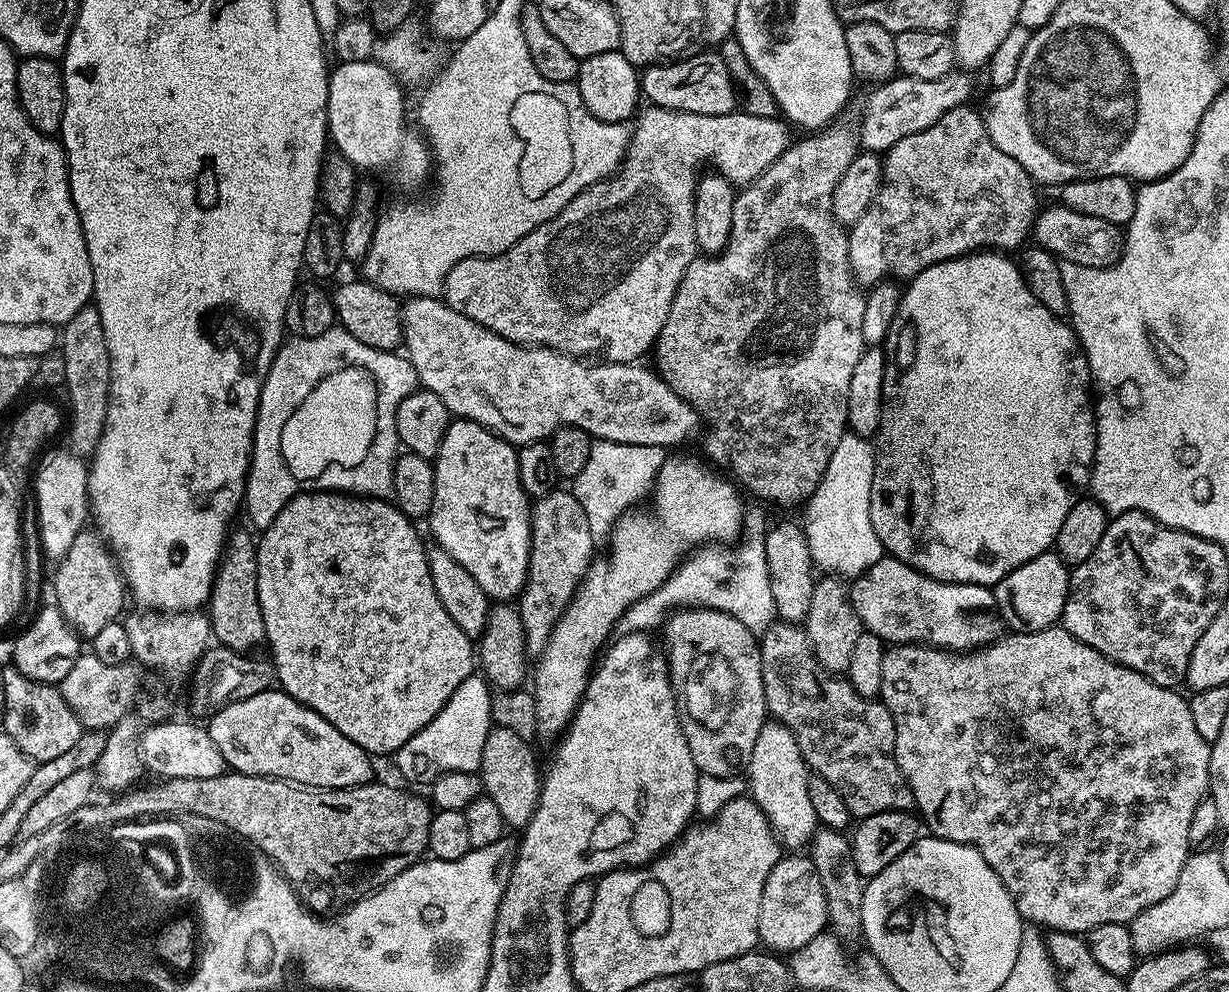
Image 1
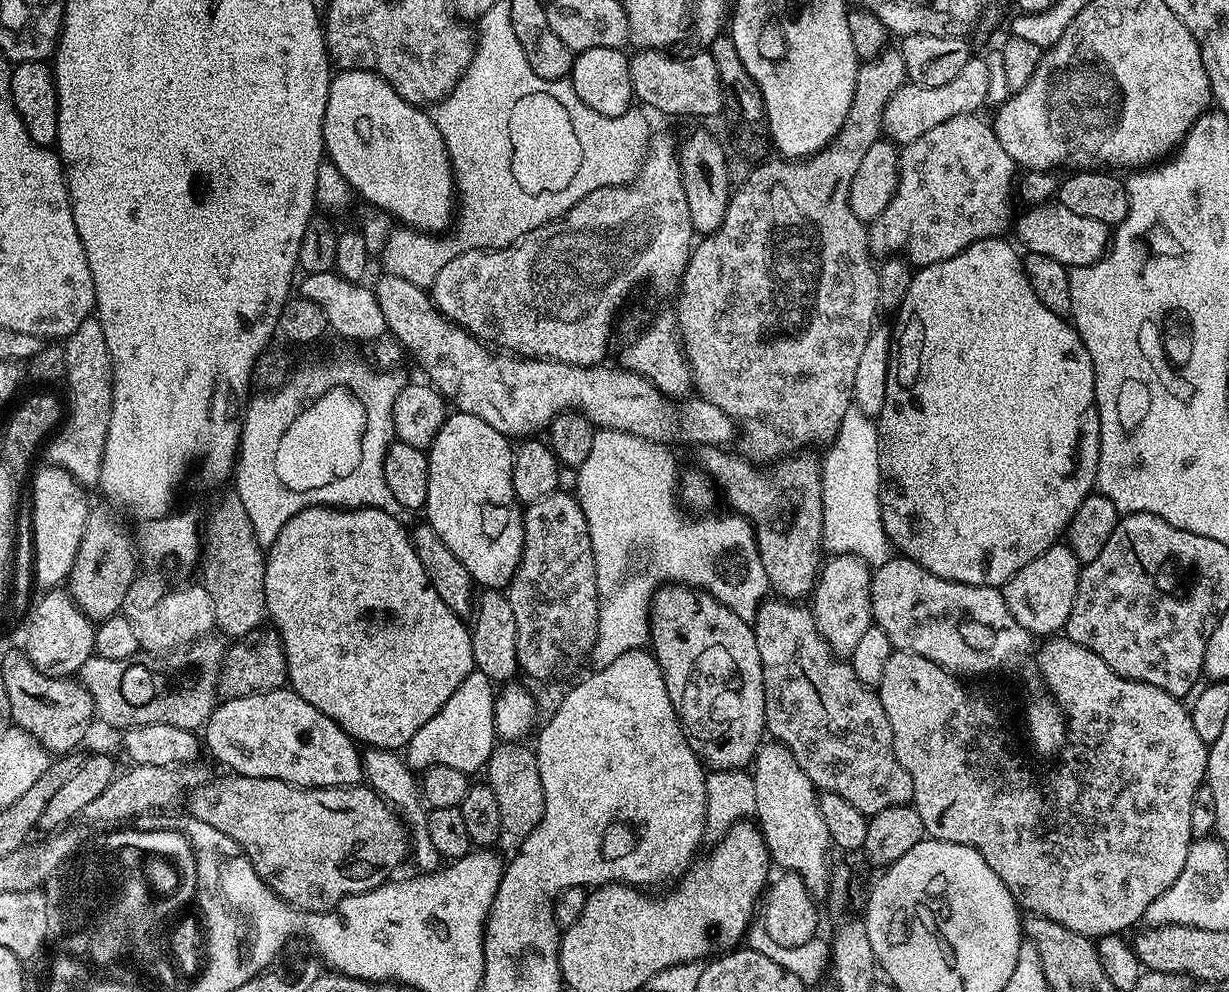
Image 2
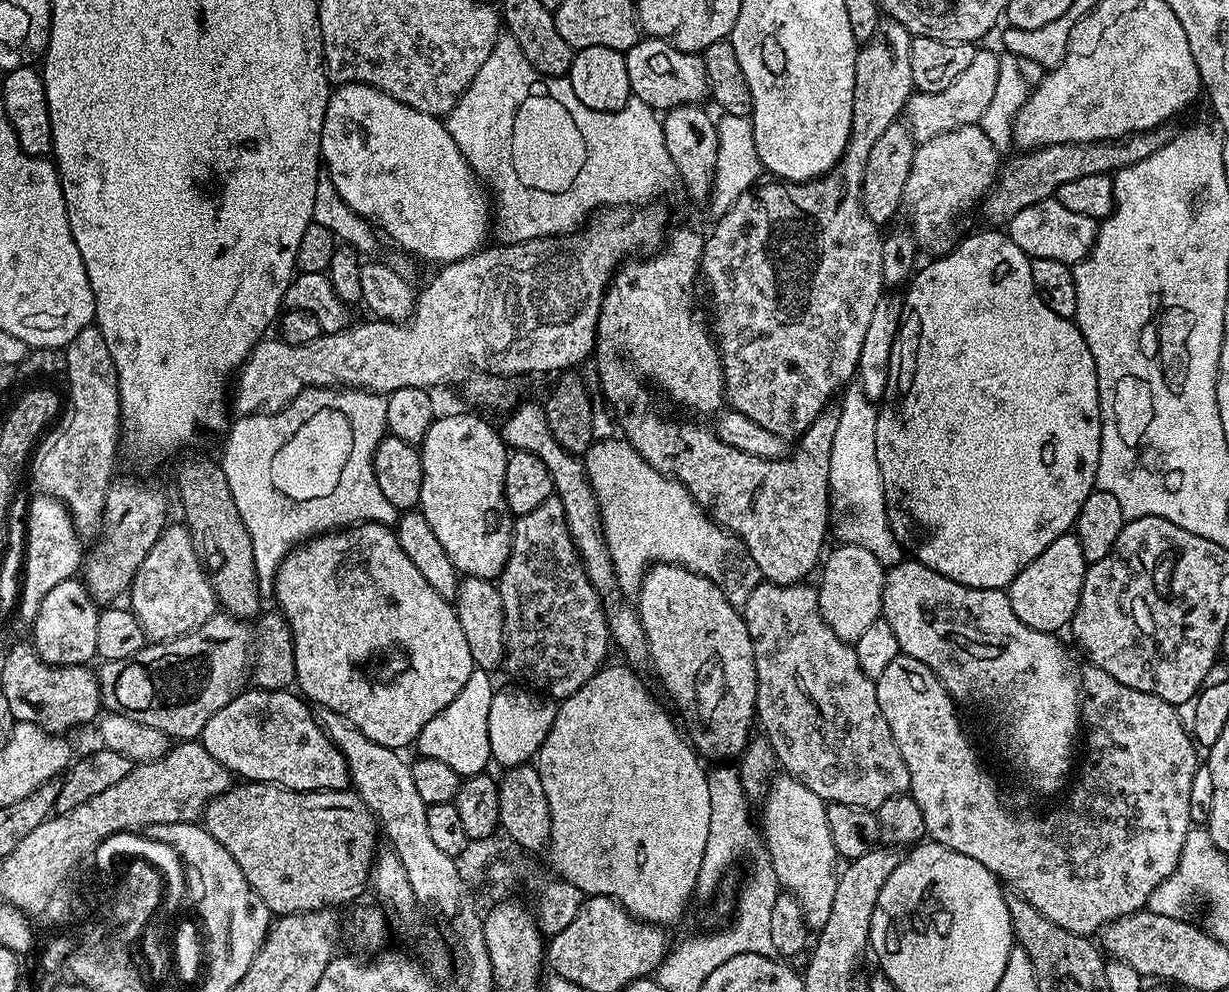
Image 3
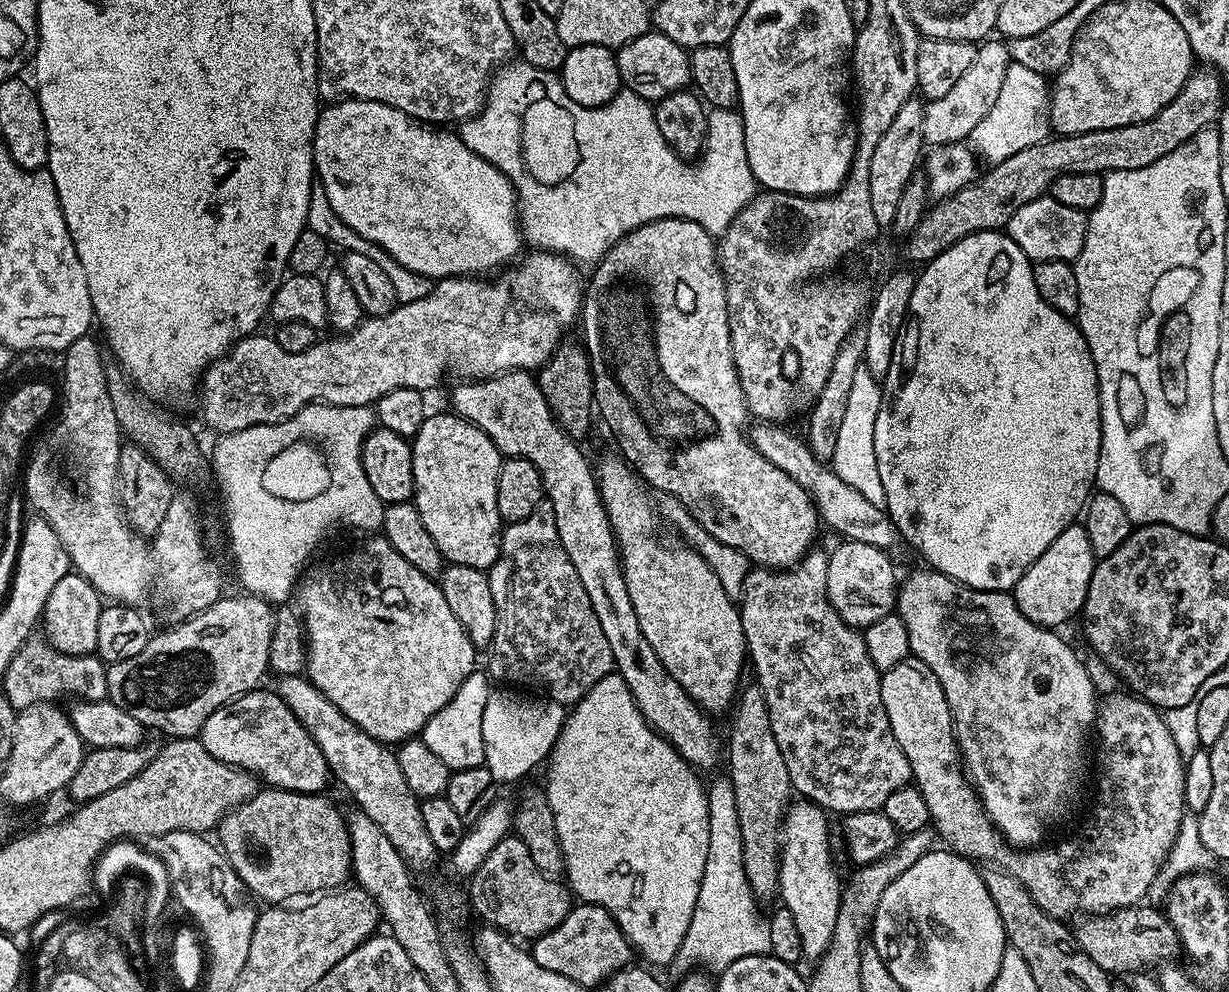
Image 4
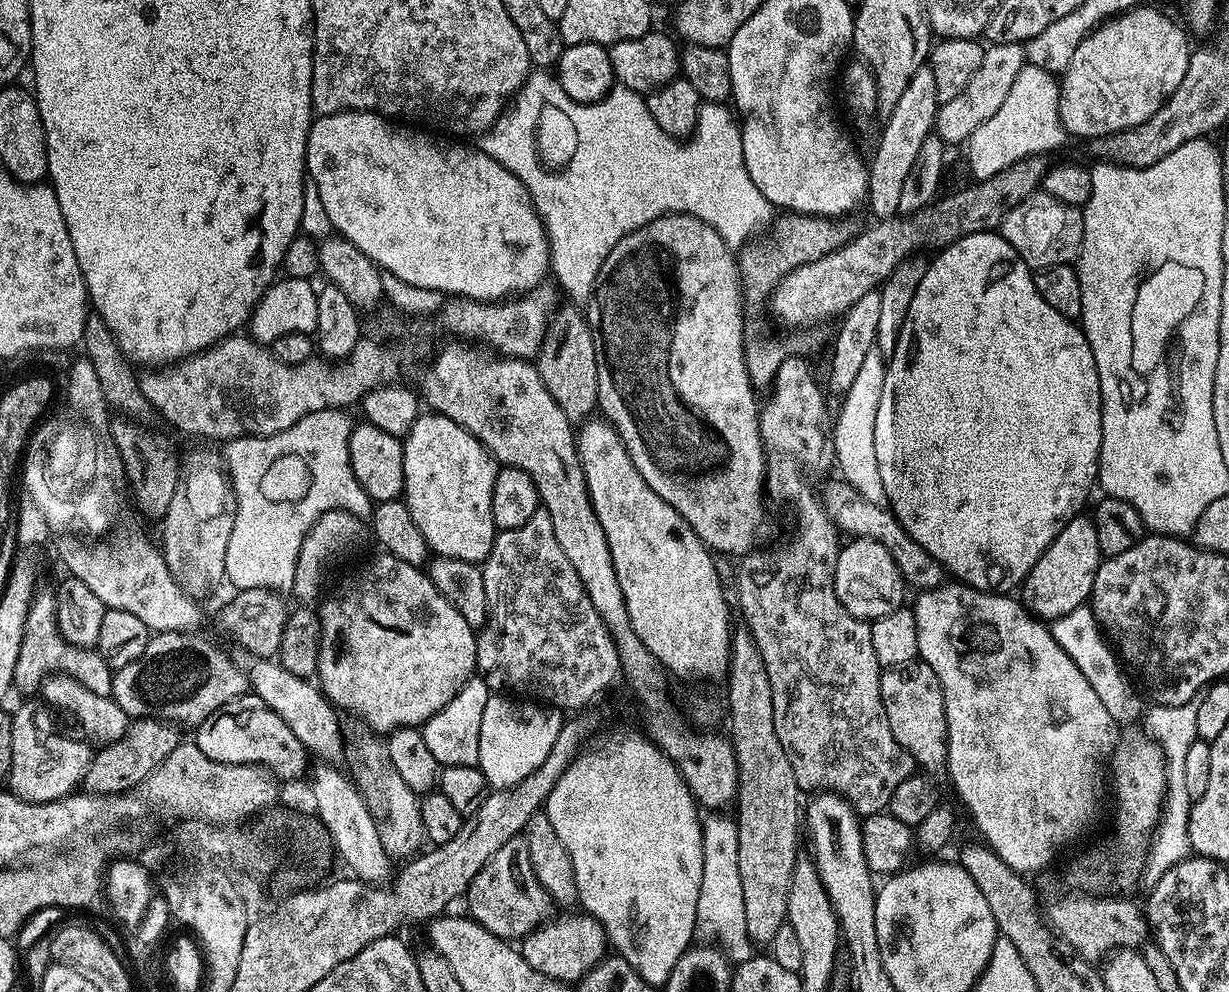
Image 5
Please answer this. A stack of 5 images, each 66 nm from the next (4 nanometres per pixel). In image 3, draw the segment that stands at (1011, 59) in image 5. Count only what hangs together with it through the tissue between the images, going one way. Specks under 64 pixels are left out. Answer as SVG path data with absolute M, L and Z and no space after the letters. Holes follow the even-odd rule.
M977 50L974 54L974 62L946 86L946 90L937 92L913 91L904 107L902 116L912 129L912 136L917 144L926 142L930 138L938 138L938 134L946 134L946 130L958 130L958 126L970 126L979 124L982 114L986 114L986 106L990 106L994 89L998 82L998 62L1000 56L997 53Z

